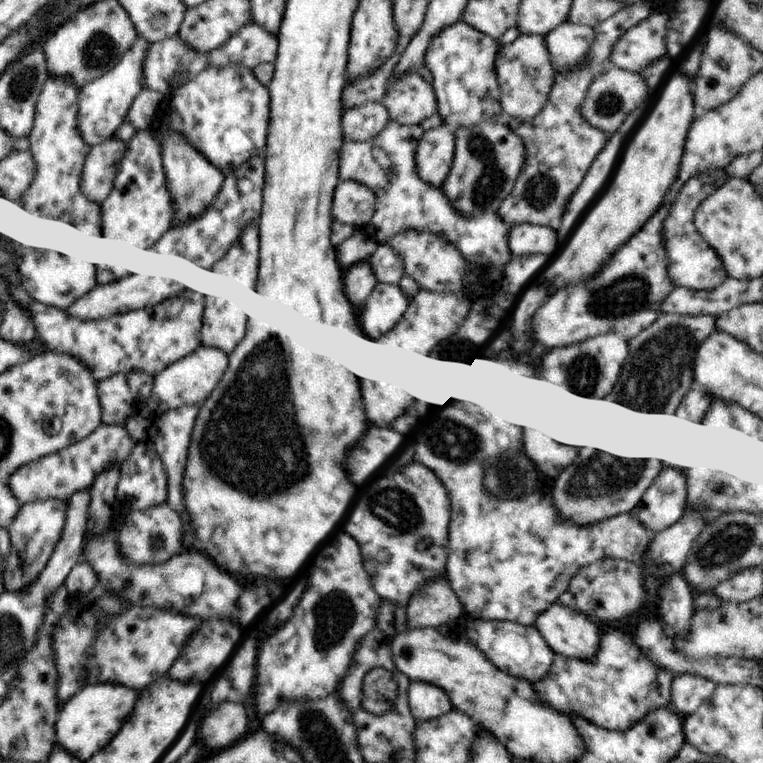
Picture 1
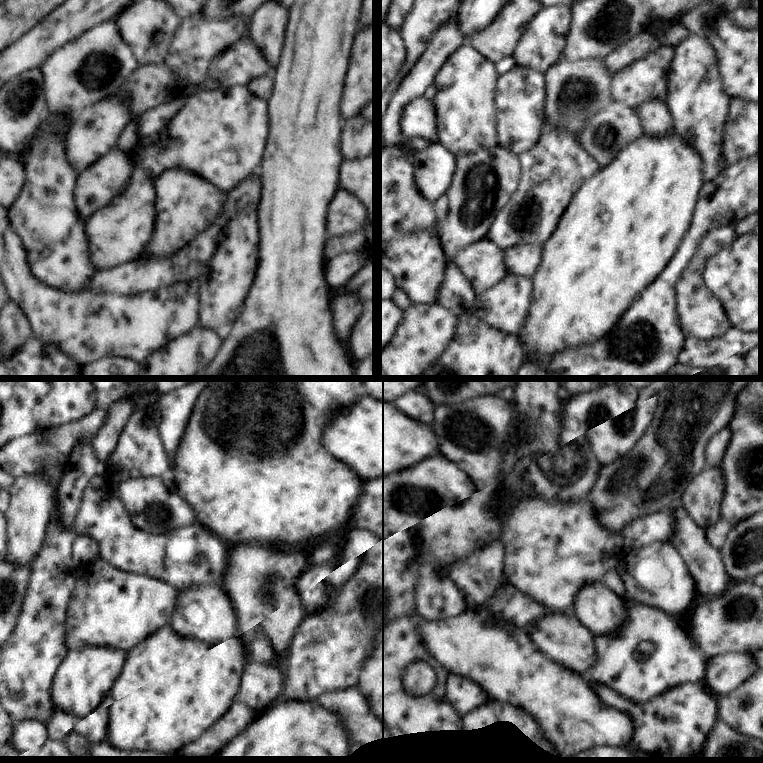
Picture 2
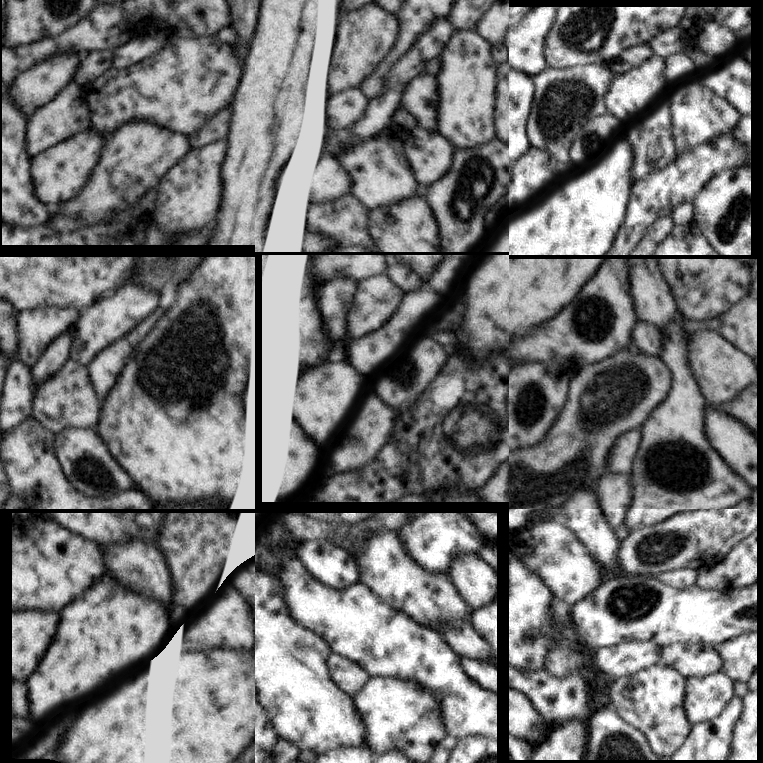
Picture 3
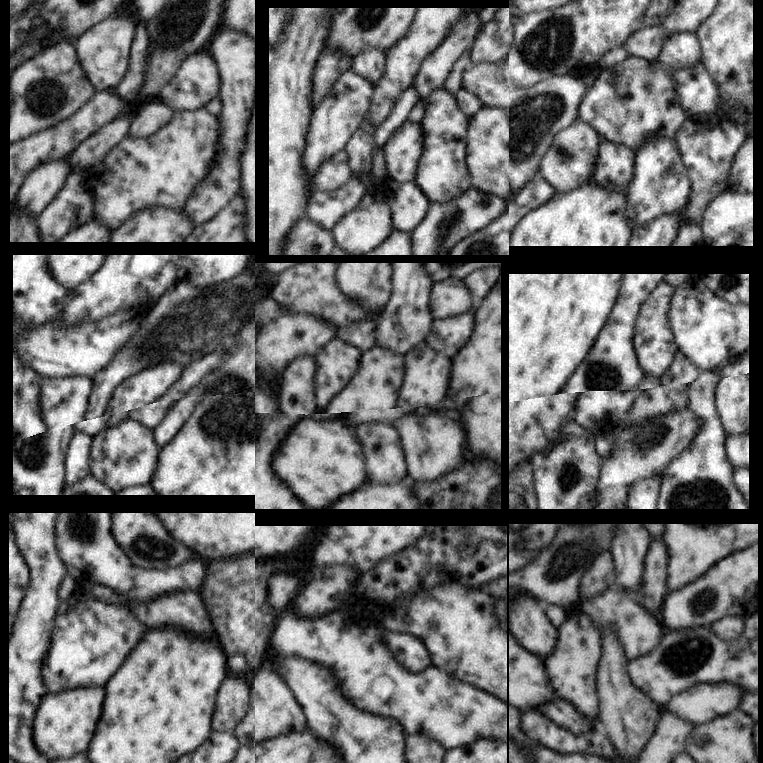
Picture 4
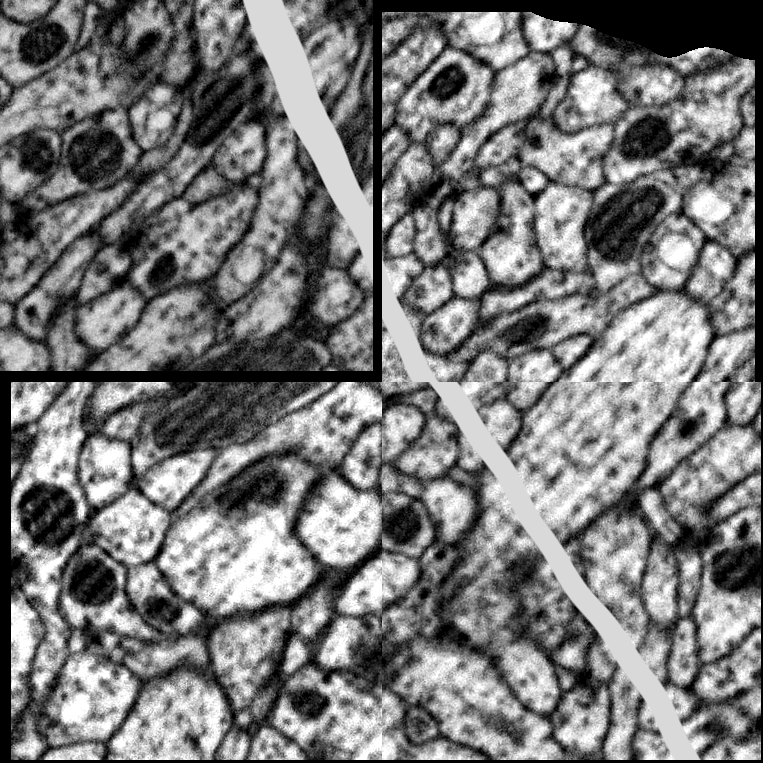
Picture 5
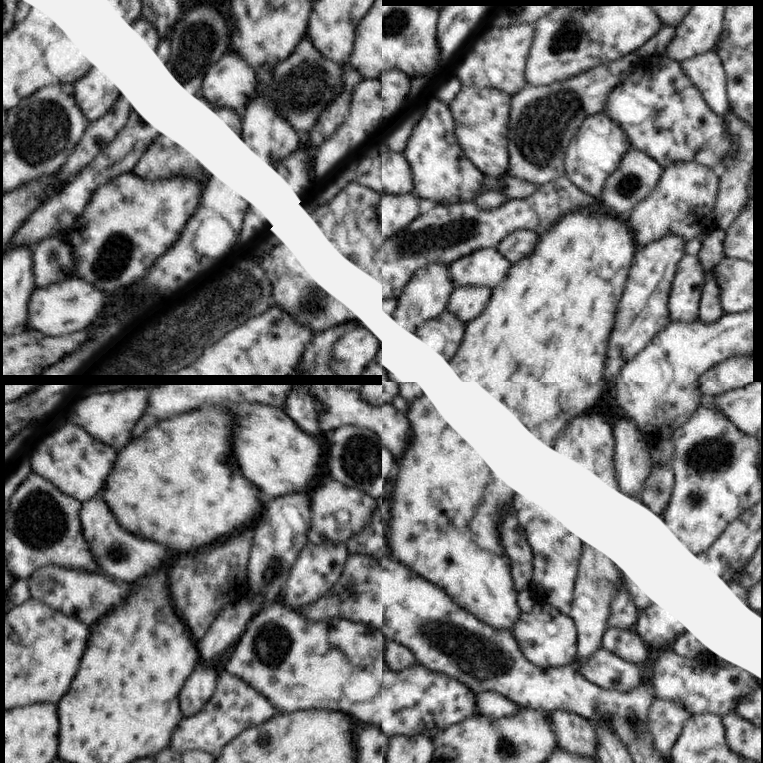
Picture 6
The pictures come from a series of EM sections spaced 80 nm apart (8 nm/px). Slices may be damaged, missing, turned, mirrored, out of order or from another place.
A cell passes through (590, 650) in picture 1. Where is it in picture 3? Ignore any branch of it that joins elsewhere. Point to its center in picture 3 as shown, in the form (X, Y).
(477, 581)

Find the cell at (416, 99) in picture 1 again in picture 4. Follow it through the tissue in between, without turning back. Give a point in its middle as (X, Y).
(403, 151)

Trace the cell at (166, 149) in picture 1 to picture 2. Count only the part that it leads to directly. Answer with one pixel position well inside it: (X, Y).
(186, 205)

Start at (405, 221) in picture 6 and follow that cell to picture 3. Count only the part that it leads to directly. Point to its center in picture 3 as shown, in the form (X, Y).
(406, 235)

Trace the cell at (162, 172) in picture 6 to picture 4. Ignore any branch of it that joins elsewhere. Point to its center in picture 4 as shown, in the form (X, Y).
(155, 115)

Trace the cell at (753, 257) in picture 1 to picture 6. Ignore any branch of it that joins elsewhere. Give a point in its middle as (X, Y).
(744, 286)

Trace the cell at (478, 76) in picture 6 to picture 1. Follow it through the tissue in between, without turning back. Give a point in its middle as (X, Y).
(547, 7)

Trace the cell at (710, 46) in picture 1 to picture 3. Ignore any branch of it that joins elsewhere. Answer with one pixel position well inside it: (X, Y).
(698, 114)

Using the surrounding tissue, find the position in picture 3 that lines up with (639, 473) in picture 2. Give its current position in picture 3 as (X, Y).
(536, 461)

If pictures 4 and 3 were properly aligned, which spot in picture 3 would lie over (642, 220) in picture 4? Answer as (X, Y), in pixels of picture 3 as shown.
(636, 187)

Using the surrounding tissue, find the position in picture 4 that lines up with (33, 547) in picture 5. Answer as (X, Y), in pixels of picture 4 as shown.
(22, 477)

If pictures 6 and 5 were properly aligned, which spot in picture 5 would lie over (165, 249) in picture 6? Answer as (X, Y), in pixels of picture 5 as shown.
(204, 271)

